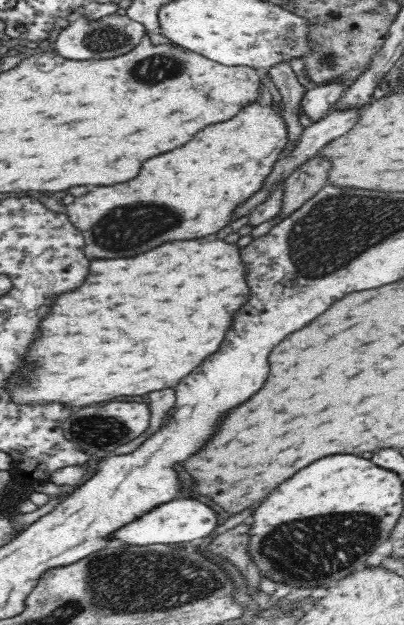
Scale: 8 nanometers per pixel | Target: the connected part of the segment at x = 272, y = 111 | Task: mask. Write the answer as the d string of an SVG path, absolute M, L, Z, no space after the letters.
M251 103L243 107L237 117L199 131L191 143L149 159L135 179L113 187L95 187L89 193L77 197L66 205L66 214L83 234L84 252L90 260L135 257L163 245L165 241L205 237L223 229L229 223L233 209L249 199L251 193L260 190L265 178L273 171L277 158L287 146L287 141L287 124L279 107Z

